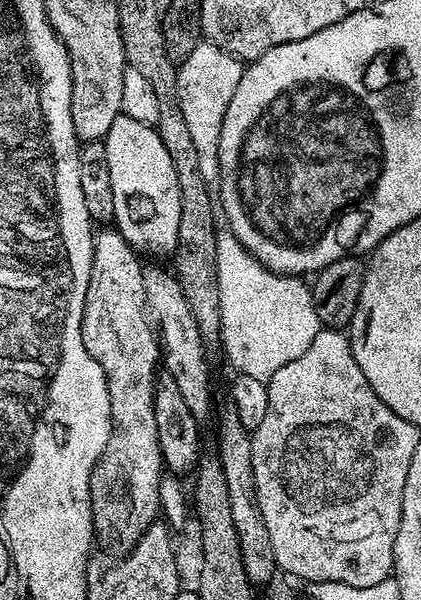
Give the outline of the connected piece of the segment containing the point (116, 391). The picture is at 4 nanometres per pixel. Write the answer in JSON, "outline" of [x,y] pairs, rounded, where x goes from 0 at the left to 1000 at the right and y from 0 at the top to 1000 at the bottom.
{"outline":[[[247,378],[226,390],[219,405],[214,472],[195,518],[195,572],[242,612],[261,658],[266,717],[252,752],[233,765],[214,792],[214,838],[219,840],[219,885],[257,908],[278,908],[285,918],[314,915],[328,898],[361,877],[380,855],[380,797],[394,780],[375,745],[375,703],[366,698],[366,645],[385,602],[385,583],[373,550],[356,533],[356,517],[342,477],[344,443],[309,405],[273,378]]]}

